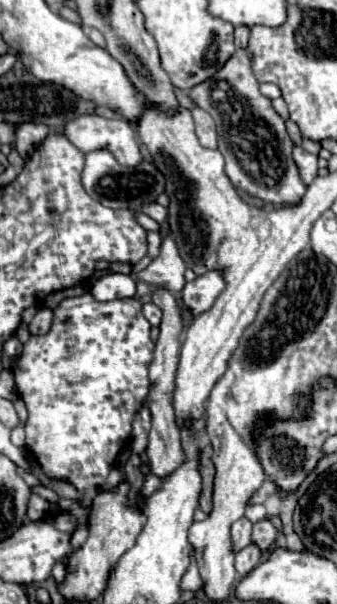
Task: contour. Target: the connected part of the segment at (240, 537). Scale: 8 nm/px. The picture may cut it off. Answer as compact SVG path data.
M245 516L239 518L235 524L233 524L233 546L237 546L237 550L245 548L249 542L251 542L251 520L247 520Z

